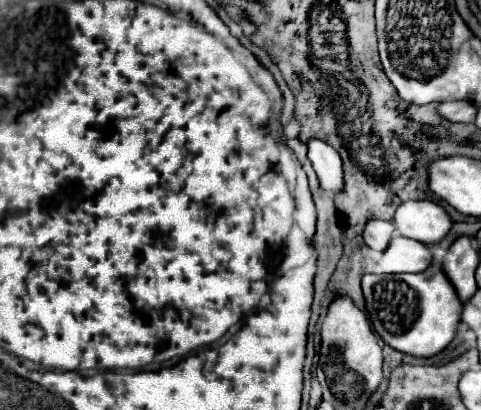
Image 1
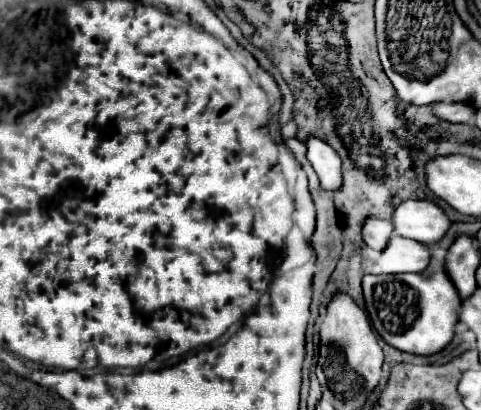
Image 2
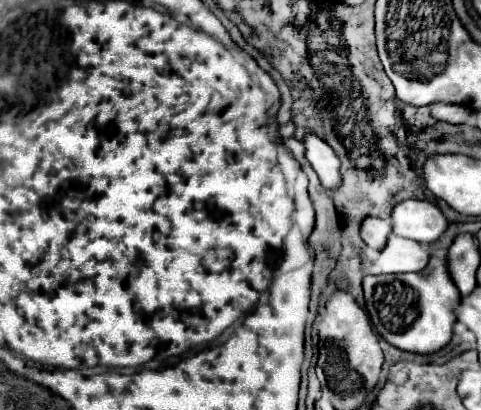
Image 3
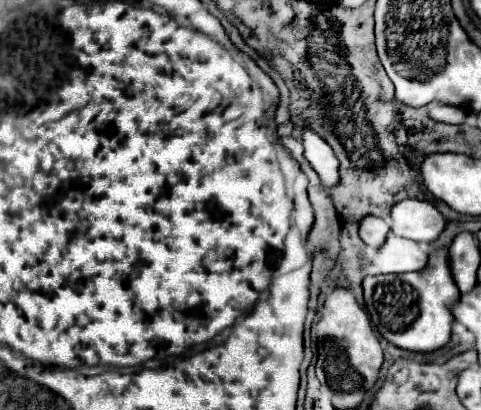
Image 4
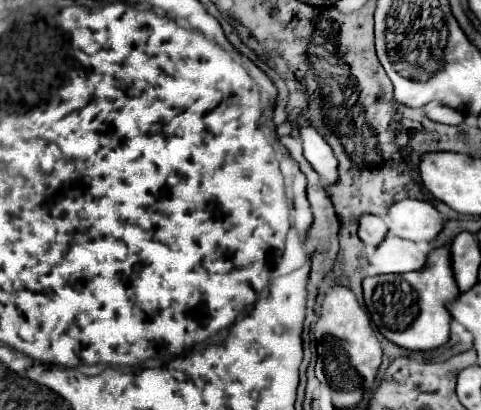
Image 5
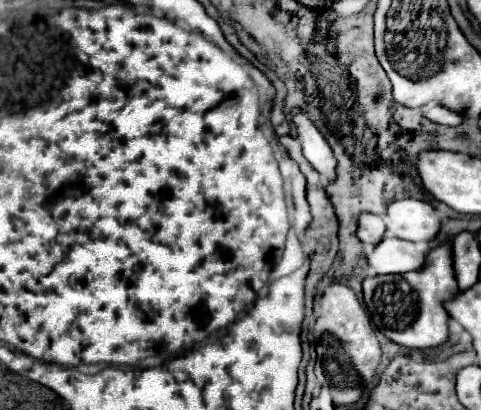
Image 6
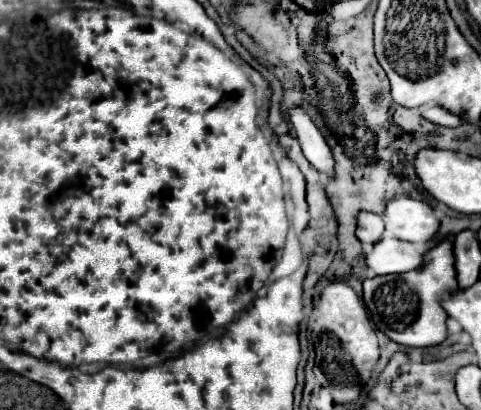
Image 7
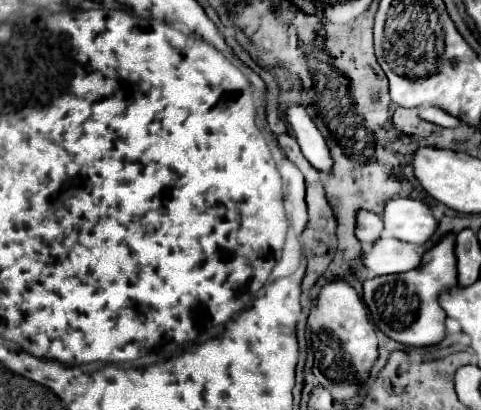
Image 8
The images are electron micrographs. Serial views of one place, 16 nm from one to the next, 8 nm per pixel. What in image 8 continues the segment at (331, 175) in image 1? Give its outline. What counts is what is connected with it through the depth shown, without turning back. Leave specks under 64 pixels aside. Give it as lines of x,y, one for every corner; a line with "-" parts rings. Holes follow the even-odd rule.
290,106
286,110
286,120
294,130
294,136
302,148
302,154
310,160
310,164
318,172
330,174
332,172
330,148
322,138
322,134
318,132
318,128
314,126
314,122
310,120
310,116
306,114
306,110
302,106

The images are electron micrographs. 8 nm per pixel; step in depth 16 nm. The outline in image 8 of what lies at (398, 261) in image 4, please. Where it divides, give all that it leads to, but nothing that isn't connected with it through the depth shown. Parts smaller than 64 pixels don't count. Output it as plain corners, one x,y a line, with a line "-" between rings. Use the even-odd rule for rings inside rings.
380,238
372,244
372,250
364,254
366,268
374,270
376,274
400,274
418,268
422,262
422,254
414,244
394,240
394,238

